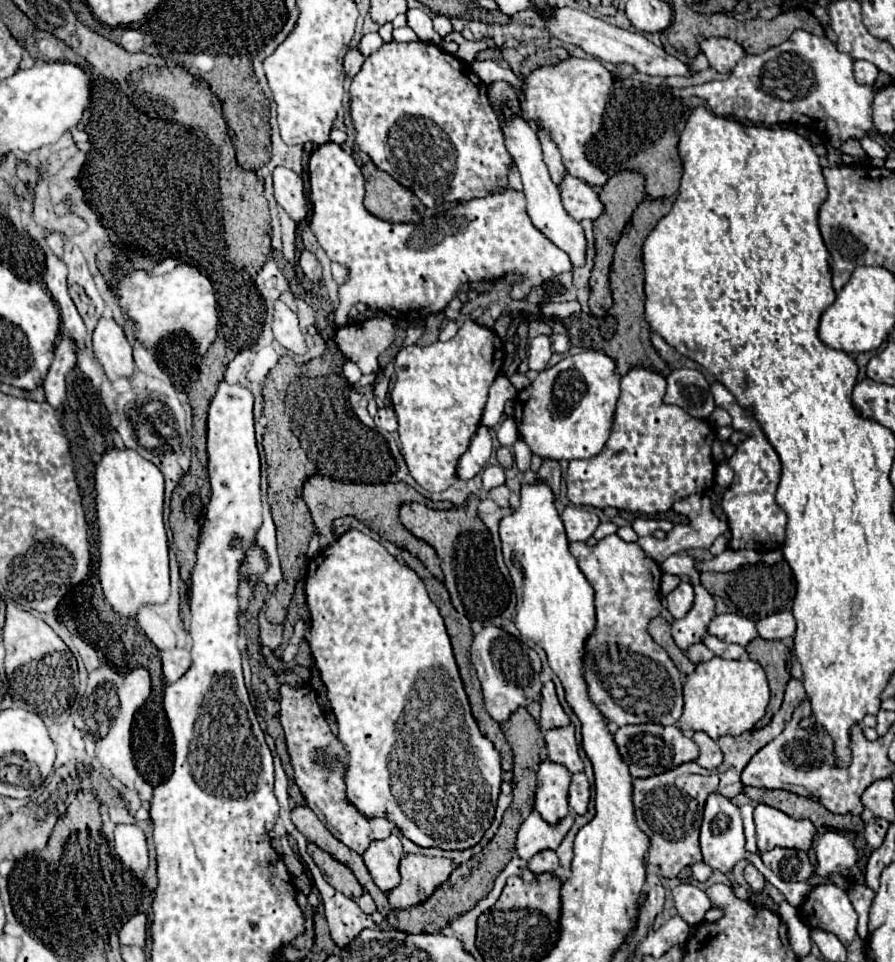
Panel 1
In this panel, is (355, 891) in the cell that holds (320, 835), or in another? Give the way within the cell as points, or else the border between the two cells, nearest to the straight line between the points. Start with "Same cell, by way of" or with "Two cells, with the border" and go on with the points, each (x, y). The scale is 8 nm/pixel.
Two cells, with the border (310, 842), (315, 843), (317, 847), (329, 853), (331, 857), (340, 861), (343, 865), (347, 865), (357, 878), (357, 881), (363, 886), (364, 892)

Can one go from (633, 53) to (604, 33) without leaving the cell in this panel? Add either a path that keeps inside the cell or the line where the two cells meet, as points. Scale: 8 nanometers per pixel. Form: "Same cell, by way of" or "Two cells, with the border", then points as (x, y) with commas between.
Same cell, by way of (616, 47)

